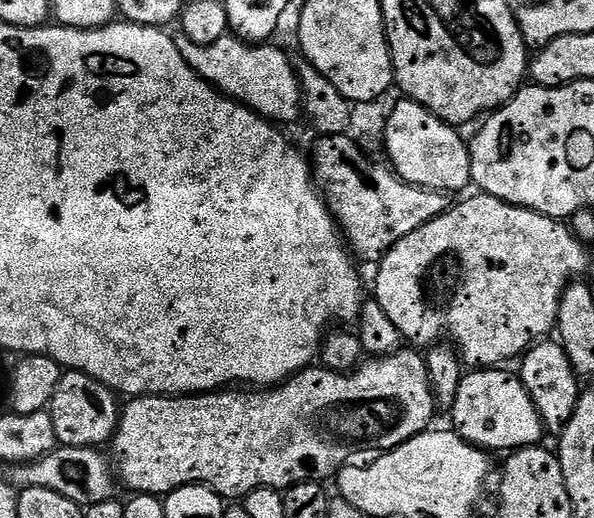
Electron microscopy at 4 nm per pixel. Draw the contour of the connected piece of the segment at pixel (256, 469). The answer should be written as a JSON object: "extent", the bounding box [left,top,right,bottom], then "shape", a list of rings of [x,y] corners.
{"extent":[110,348,434,500],"shape":[[[401,348],[395,354],[369,357],[367,360],[361,361],[355,370],[346,374],[336,374],[332,370],[323,368],[300,370],[293,378],[281,382],[275,388],[256,388],[251,392],[245,392],[240,388],[225,388],[214,390],[210,394],[145,396],[125,401],[125,403],[123,403],[120,411],[120,421],[116,424],[116,433],[110,443],[110,449],[116,453],[117,463],[115,462],[115,465],[118,467],[119,481],[123,485],[125,482],[136,494],[167,496],[180,486],[199,484],[209,486],[225,500],[243,499],[245,494],[248,494],[251,490],[256,490],[259,486],[271,486],[273,490],[283,491],[285,488],[299,482],[331,479],[340,473],[341,466],[349,465],[351,458],[348,457],[351,454],[364,454],[367,450],[376,450],[372,452],[393,450],[395,446],[400,446],[403,442],[409,442],[415,434],[423,434],[425,430],[429,429],[433,425],[432,414],[434,415],[434,399],[432,397],[432,385],[428,382],[428,367],[425,366],[423,357],[412,348]]]}

